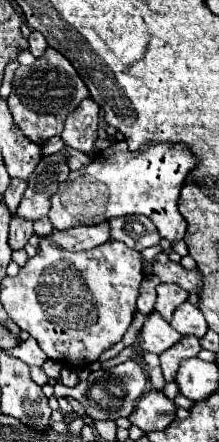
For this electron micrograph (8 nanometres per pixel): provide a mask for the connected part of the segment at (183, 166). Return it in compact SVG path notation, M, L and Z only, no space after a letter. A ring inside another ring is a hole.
M117 141L101 151L85 169L71 171L69 179L59 185L59 191L51 199L49 219L55 229L69 229L77 225L97 225L127 213L143 213L153 221L163 239L181 241L187 229L183 215L177 211L177 201L183 181L195 165L199 165L199 159L179 143L151 143L129 151L125 141Z

